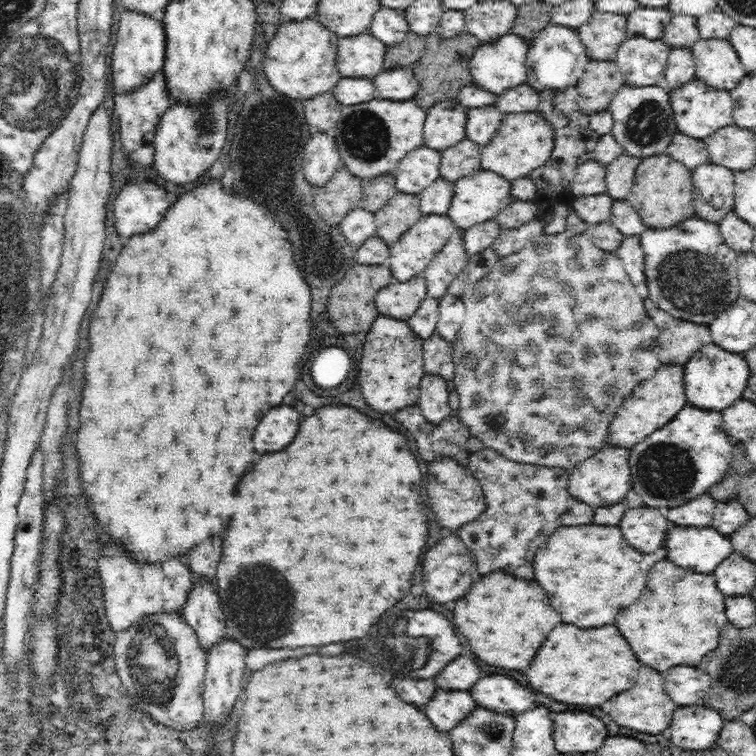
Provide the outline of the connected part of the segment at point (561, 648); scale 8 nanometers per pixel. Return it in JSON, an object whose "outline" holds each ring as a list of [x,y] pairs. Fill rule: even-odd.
{"outline":[[[558,624],[534,656],[528,680],[530,686],[554,700],[600,706],[612,696],[634,686],[638,670],[640,664],[634,652],[614,624],[606,624],[600,630],[582,630],[574,624]]]}

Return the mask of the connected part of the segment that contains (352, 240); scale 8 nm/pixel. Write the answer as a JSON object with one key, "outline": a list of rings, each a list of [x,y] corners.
{"outline":[[[364,208],[350,210],[339,222],[339,232],[343,234],[347,244],[356,250],[367,238],[377,234],[374,218],[374,213]]]}

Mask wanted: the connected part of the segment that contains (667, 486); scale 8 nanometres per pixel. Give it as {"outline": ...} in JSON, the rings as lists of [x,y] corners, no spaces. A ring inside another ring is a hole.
{"outline":[[[686,406],[672,424],[650,434],[644,442],[632,448],[629,458],[634,490],[648,506],[666,515],[670,508],[708,494],[708,488],[724,478],[732,462],[733,443],[722,428],[722,418],[722,412],[718,410]]]}

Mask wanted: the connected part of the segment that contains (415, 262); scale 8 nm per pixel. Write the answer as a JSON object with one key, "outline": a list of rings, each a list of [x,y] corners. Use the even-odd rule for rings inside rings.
{"outline":[[[447,214],[422,216],[418,222],[414,223],[414,226],[402,234],[398,242],[389,245],[389,259],[394,280],[406,282],[422,274],[429,262],[442,250],[457,229],[454,221]]]}

